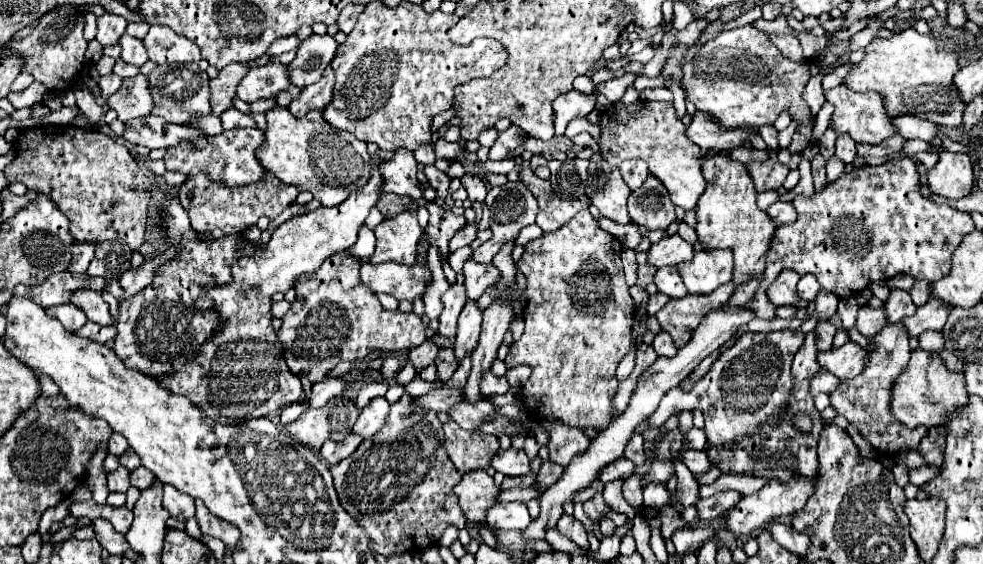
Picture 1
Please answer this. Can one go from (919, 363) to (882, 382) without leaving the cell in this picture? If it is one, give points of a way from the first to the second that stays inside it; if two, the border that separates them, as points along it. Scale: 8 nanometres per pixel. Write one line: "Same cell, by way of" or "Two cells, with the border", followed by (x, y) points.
Two cells, with the border (911, 351), (908, 366), (900, 373), (897, 381), (894, 381), (890, 397), (890, 413), (893, 413), (894, 417), (902, 425), (912, 429)

